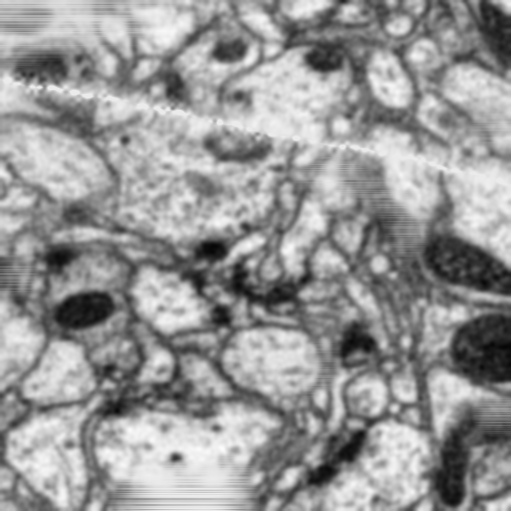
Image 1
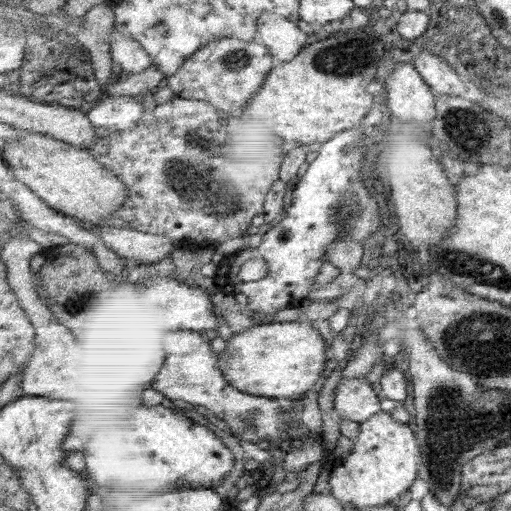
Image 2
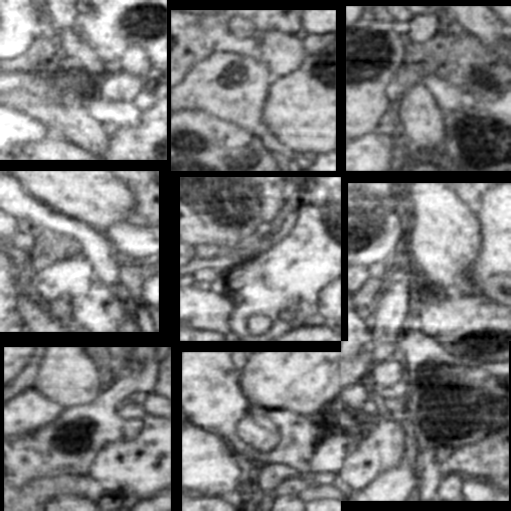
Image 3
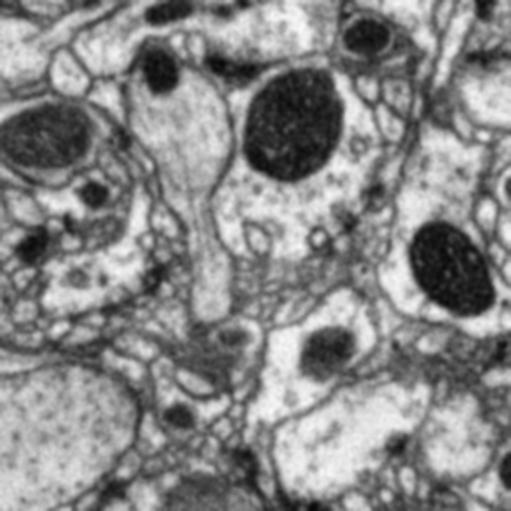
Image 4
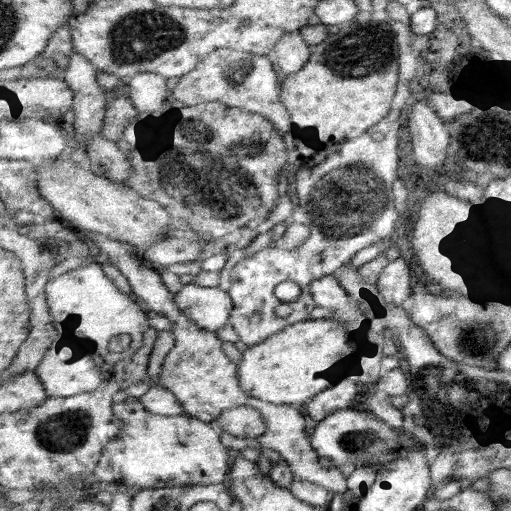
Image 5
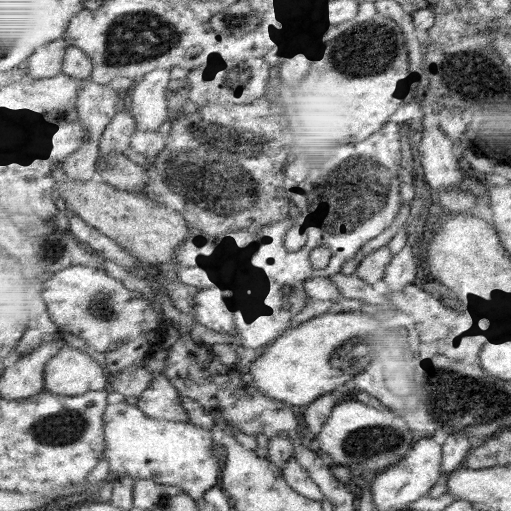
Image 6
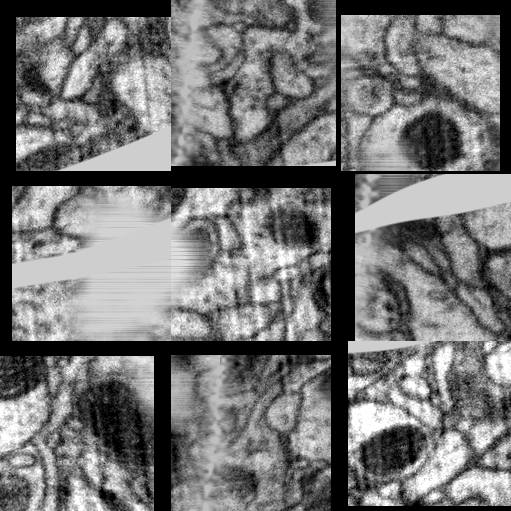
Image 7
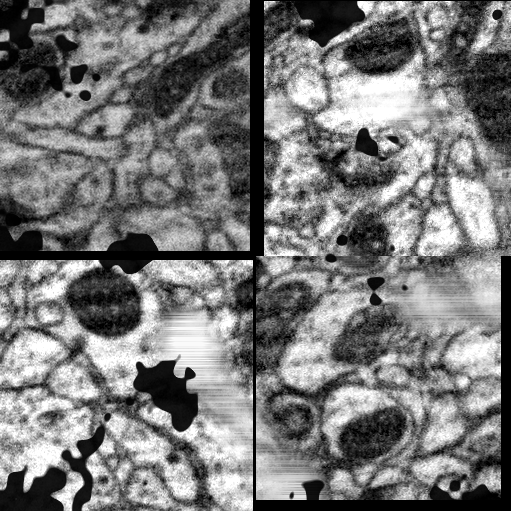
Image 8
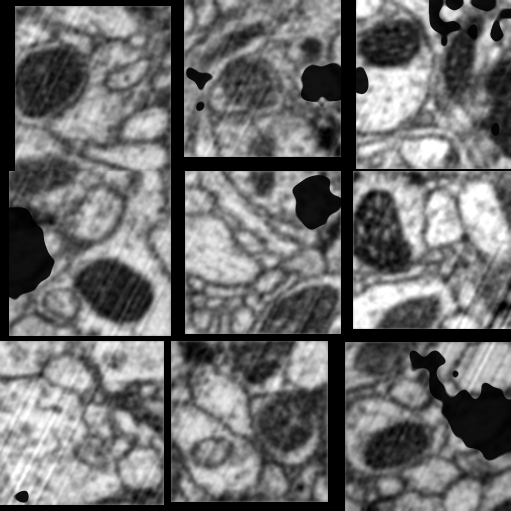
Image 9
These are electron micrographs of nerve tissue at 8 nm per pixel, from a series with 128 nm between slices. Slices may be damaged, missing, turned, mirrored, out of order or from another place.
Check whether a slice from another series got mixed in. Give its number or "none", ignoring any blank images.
4

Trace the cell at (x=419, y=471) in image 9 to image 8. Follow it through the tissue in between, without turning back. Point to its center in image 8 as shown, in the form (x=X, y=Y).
(x=429, y=471)

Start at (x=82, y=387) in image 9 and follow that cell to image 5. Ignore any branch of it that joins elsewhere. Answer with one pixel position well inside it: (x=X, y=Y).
(x=68, y=371)

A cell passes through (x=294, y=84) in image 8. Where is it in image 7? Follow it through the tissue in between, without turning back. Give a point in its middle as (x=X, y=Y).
(x=284, y=412)

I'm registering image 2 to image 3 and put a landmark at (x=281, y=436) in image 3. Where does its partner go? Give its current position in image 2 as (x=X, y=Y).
(x=270, y=425)

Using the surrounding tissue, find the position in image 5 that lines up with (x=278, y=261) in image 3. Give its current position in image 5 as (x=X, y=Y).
(x=268, y=255)

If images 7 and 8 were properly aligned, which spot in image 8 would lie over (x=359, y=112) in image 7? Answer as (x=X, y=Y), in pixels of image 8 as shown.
(x=31, y=273)

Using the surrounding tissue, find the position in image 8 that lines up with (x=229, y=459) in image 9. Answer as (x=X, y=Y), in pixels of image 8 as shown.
(x=239, y=472)

